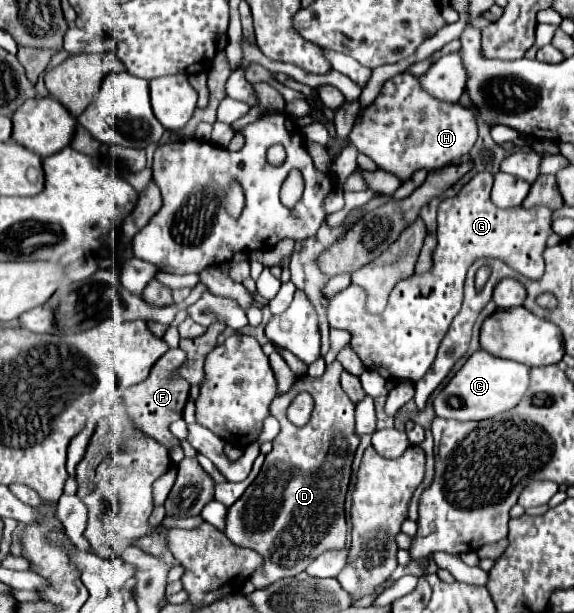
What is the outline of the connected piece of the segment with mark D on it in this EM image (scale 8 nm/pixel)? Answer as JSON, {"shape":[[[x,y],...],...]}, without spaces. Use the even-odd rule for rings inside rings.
{"shape":[[[335,360],[335,362],[327,364],[325,374],[321,378],[311,378],[305,374],[295,380],[295,384],[289,388],[289,392],[277,396],[271,402],[271,414],[279,420],[281,432],[273,440],[273,450],[265,456],[259,476],[245,490],[245,494],[229,508],[225,536],[237,546],[255,550],[263,558],[263,564],[249,576],[249,580],[253,582],[253,586],[257,590],[265,588],[285,576],[297,576],[319,554],[329,552],[329,550],[341,550],[341,546],[345,546],[347,524],[345,524],[343,504],[345,504],[345,494],[347,494],[347,486],[349,486],[353,454],[359,446],[359,436],[355,432],[355,404],[349,400],[349,396],[343,392],[341,384],[339,384],[341,372],[343,372],[343,366]],[[299,392],[309,392],[315,400],[311,420],[303,428],[293,426],[285,416],[287,406]]]}

